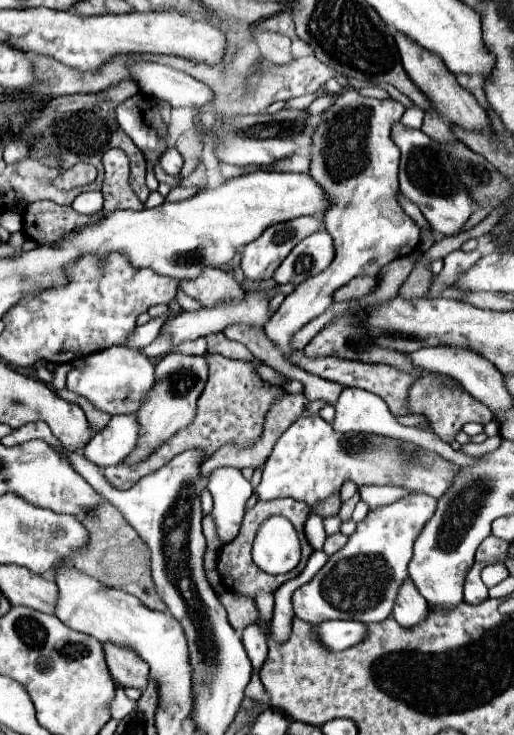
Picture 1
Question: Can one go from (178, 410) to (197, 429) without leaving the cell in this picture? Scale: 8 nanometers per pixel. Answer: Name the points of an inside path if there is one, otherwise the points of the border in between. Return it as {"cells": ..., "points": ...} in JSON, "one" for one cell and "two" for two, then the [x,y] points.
{"cells":"two","points":[[148,457],[160,444],[166,442],[178,430],[190,424],[191,419],[194,419],[198,398],[204,391],[207,379],[209,378],[208,365]]}

